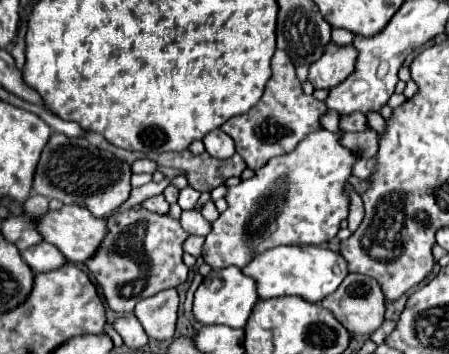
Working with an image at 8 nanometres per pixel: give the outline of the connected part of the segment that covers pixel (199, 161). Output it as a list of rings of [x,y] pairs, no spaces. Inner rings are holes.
[[[184,150],[174,154],[150,154],[150,158],[156,160],[160,166],[184,170],[188,186],[196,188],[198,192],[214,190],[216,186],[224,184],[230,176],[240,176],[246,168],[246,162],[238,154],[226,160],[218,160],[206,152],[196,156],[190,150]]]

